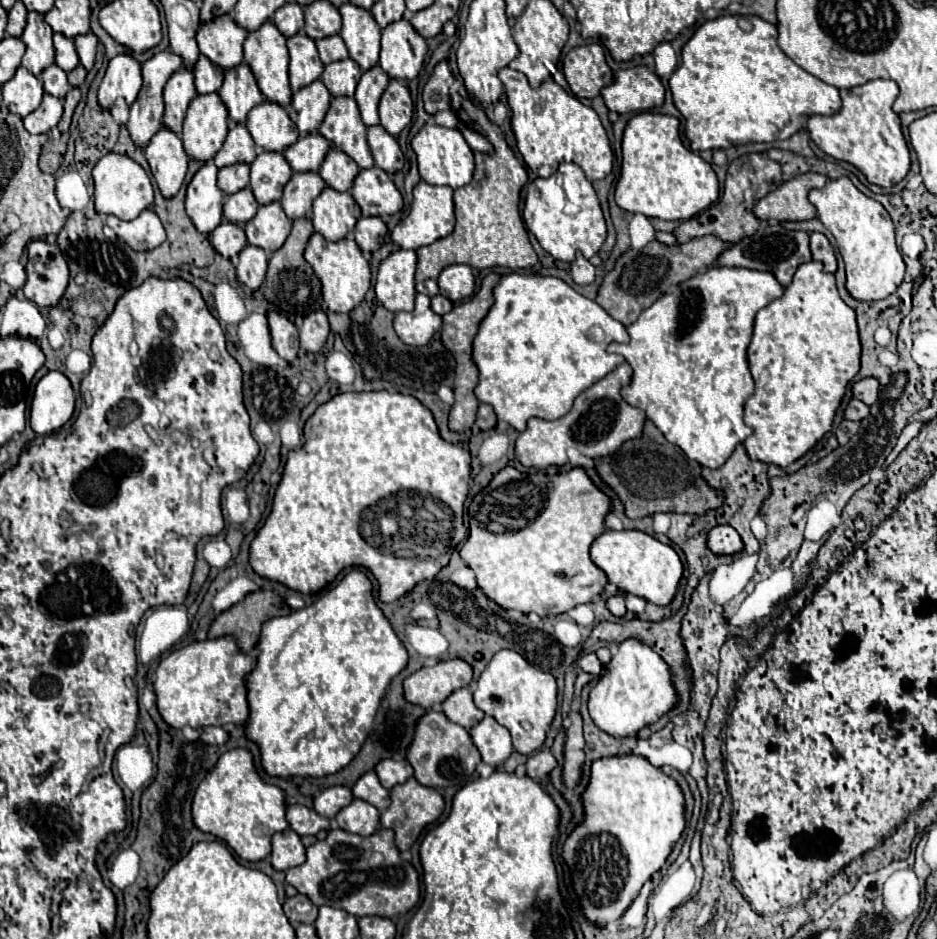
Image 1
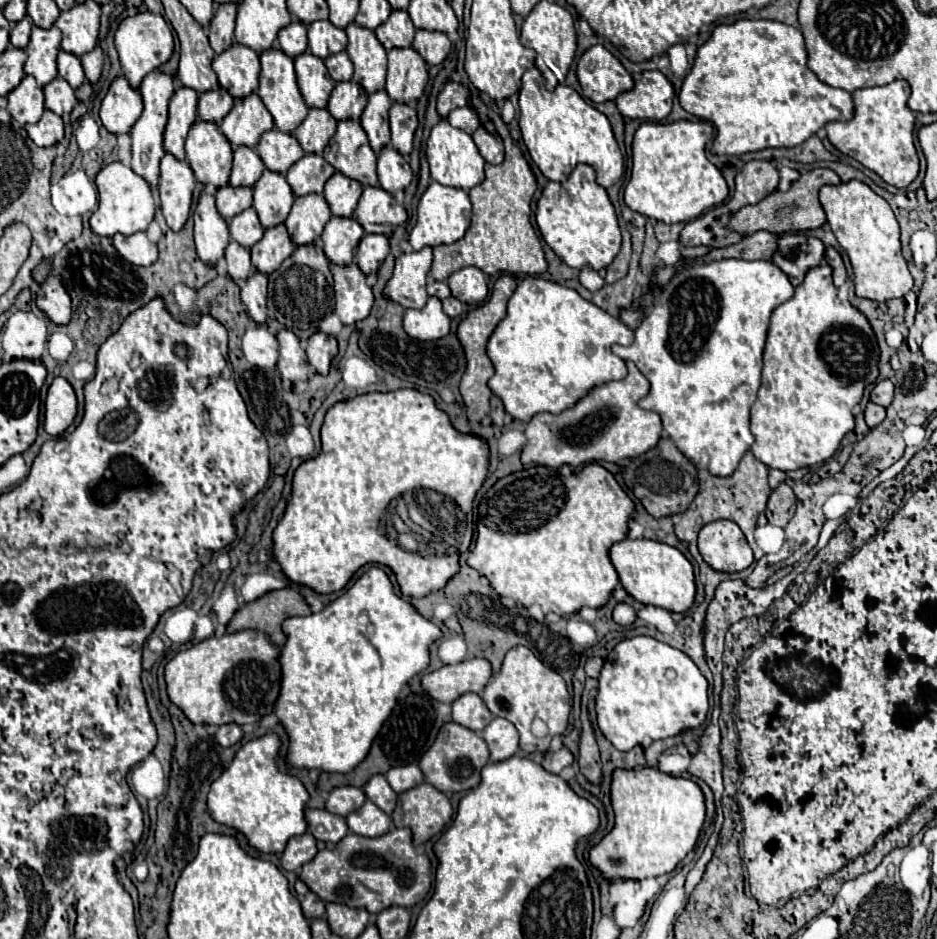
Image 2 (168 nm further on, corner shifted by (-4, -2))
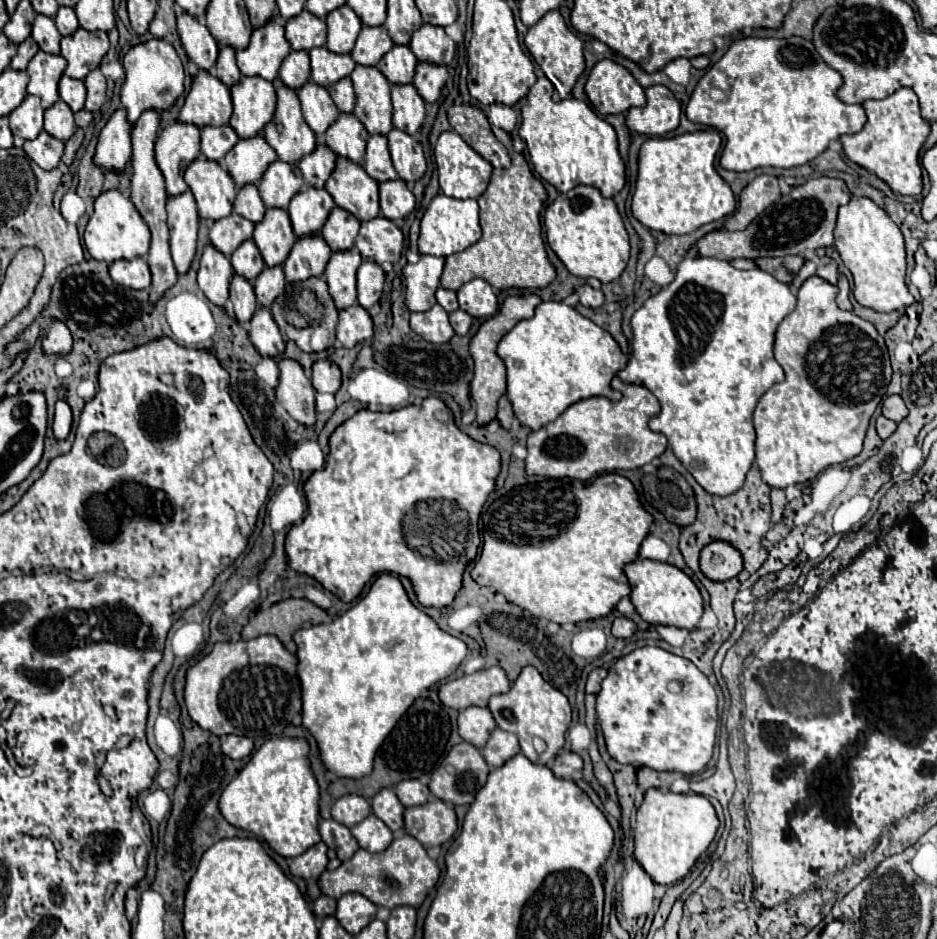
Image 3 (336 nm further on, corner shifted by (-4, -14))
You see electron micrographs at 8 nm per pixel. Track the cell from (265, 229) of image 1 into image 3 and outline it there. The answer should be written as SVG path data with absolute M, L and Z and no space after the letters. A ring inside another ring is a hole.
M265 268L261 272L261 276L257 276L253 288L255 288L255 294L257 294L257 302L263 308L271 308L273 300L277 296L281 296L281 292L285 290L283 268Z

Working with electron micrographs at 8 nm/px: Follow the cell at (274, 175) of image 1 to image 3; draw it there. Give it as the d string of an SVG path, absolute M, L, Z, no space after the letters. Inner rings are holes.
M277 208L267 210L265 220L261 220L261 224L255 226L253 242L257 244L265 260L265 266L269 268L281 266L295 244L295 236L287 212L281 212Z

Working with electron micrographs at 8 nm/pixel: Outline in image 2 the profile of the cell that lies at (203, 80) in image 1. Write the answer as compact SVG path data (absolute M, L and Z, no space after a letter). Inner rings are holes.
M221 86L199 94L199 118L201 120L221 122L221 116L225 116L225 112L229 112L231 106L233 106L233 98Z

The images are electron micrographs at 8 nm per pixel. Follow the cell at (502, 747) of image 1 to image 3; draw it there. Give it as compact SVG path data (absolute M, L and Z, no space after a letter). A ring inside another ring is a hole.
M497 728L483 748L483 758L487 760L489 768L499 768L501 764L505 764L509 758L513 758L519 752L521 748L519 748L517 736Z

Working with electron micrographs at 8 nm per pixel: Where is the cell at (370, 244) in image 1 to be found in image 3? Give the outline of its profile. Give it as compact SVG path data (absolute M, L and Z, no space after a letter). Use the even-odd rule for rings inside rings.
M371 260L363 262L357 270L357 304L369 310L375 306L383 294L385 274L379 264L373 264Z

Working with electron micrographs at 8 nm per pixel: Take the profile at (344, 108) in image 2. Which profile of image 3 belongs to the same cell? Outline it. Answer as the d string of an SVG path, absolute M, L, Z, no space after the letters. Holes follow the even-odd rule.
M341 114L325 132L325 144L341 158L363 166L369 134L353 114Z

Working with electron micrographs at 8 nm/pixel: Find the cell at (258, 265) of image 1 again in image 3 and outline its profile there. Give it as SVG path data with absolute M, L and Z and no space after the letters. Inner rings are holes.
M259 308L247 324L249 338L257 352L265 358L281 358L285 354L285 340L267 308Z

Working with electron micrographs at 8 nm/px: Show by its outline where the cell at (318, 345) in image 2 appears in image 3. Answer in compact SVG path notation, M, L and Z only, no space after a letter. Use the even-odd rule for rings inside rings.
M319 360L313 364L313 388L317 392L335 394L341 388L341 370L329 360Z

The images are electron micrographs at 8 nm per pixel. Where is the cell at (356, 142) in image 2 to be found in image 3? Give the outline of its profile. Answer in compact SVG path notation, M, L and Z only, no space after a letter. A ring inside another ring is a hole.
M337 158L337 168L327 180L325 190L331 194L335 206L359 222L379 216L379 184L373 184L367 172L357 164L349 164L349 160Z

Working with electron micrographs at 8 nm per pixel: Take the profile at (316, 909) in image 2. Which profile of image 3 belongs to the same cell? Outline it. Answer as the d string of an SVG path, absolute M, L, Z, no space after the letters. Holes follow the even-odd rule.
M321 894L321 896L313 902L313 912L315 912L317 918L325 918L325 916L335 914L335 906L337 906L337 900L335 900L335 898Z

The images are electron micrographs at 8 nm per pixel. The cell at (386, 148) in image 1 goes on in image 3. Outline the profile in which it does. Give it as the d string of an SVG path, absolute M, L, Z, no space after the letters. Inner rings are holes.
M401 180L381 184L379 196L381 196L381 214L387 220L395 222L399 218L407 218L415 208L415 196Z

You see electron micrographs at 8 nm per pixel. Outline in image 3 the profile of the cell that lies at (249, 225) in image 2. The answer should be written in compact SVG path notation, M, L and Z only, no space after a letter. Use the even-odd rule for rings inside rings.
M245 240L245 244L241 244L241 248L237 248L237 252L233 252L229 260L235 274L239 274L249 282L253 282L265 268L265 262L261 260L261 254L257 252L257 246L253 244L253 240Z

